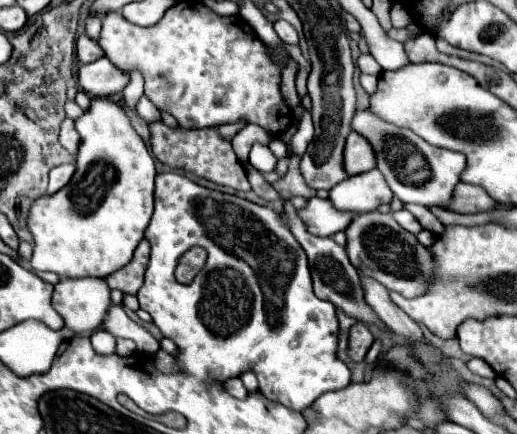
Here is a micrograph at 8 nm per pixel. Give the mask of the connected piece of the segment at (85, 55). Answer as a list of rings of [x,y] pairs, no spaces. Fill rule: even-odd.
[[[86,34],[78,38],[78,42],[76,42],[76,48],[78,48],[78,60],[80,60],[82,64],[94,62],[96,58],[100,58],[100,56],[102,56],[102,48],[100,48],[98,40],[92,40],[92,38],[88,38]]]

